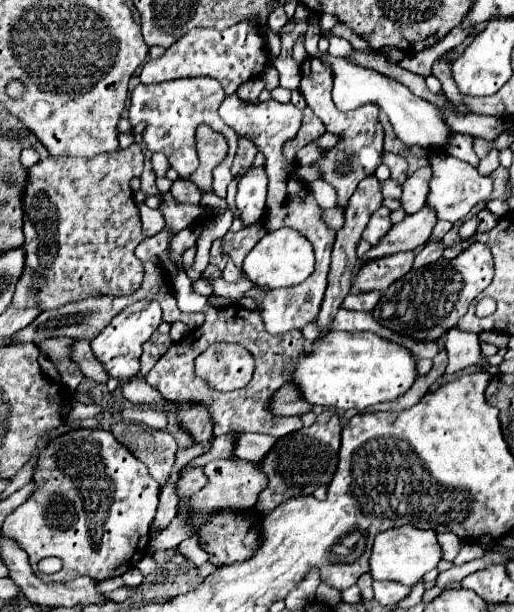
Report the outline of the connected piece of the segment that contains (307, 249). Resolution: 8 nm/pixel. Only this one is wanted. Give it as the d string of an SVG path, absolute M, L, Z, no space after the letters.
M280 228L274 232L268 232L244 258L244 274L250 282L256 284L260 290L276 290L286 286L296 286L304 278L308 278L314 272L314 252L312 244L300 236L300 232L292 228Z

